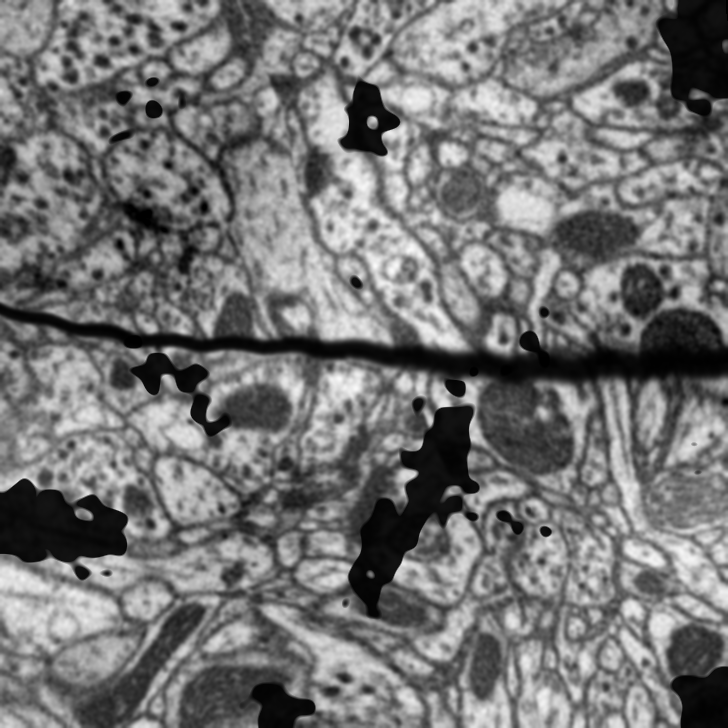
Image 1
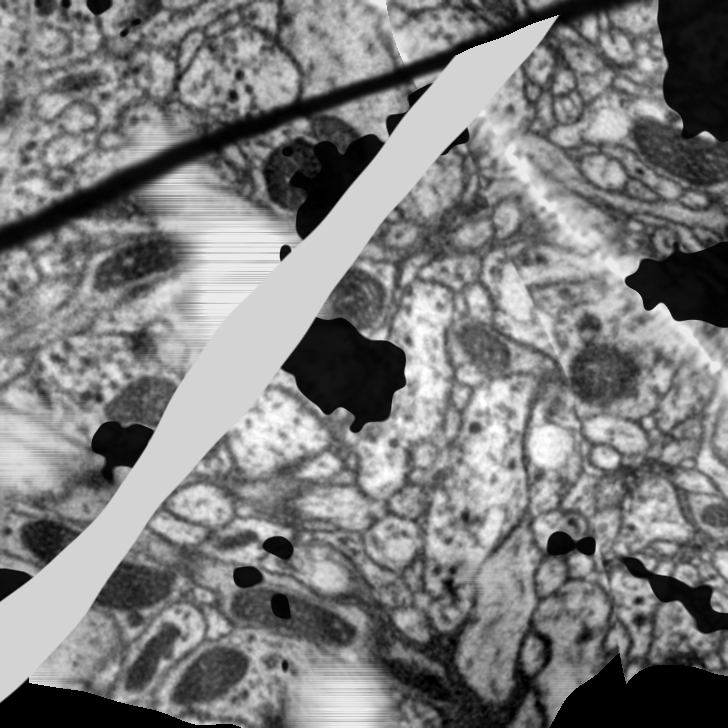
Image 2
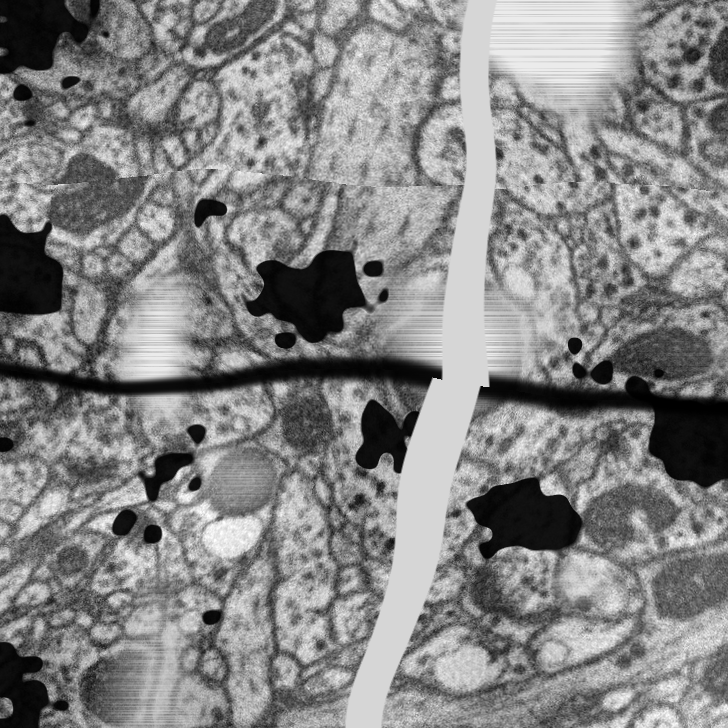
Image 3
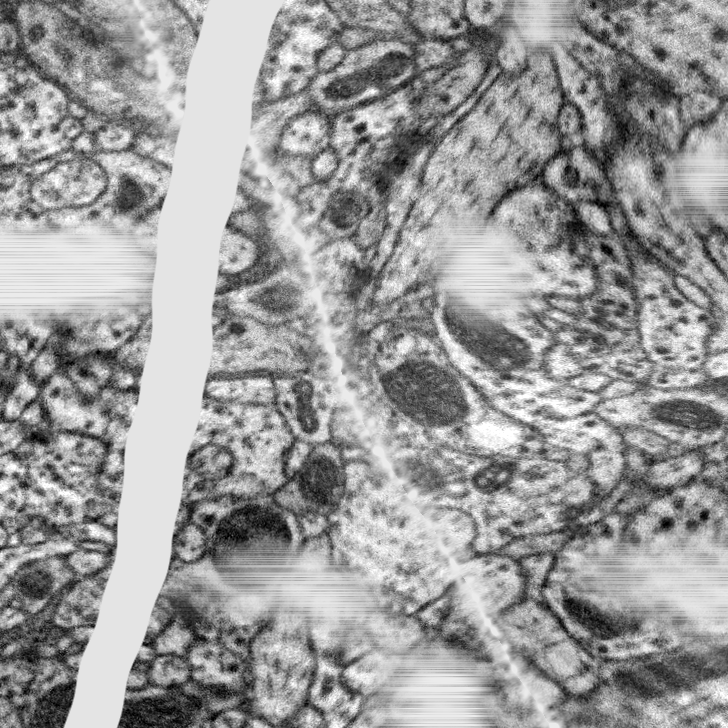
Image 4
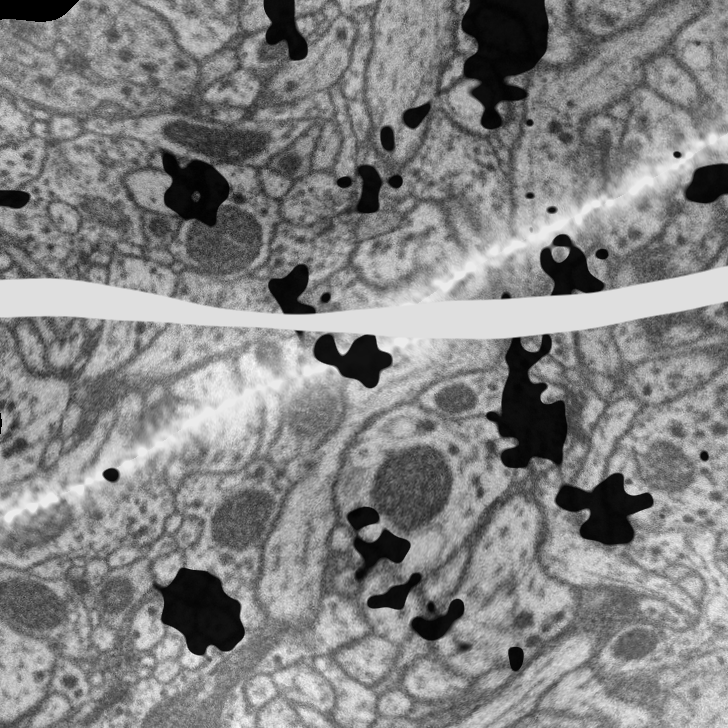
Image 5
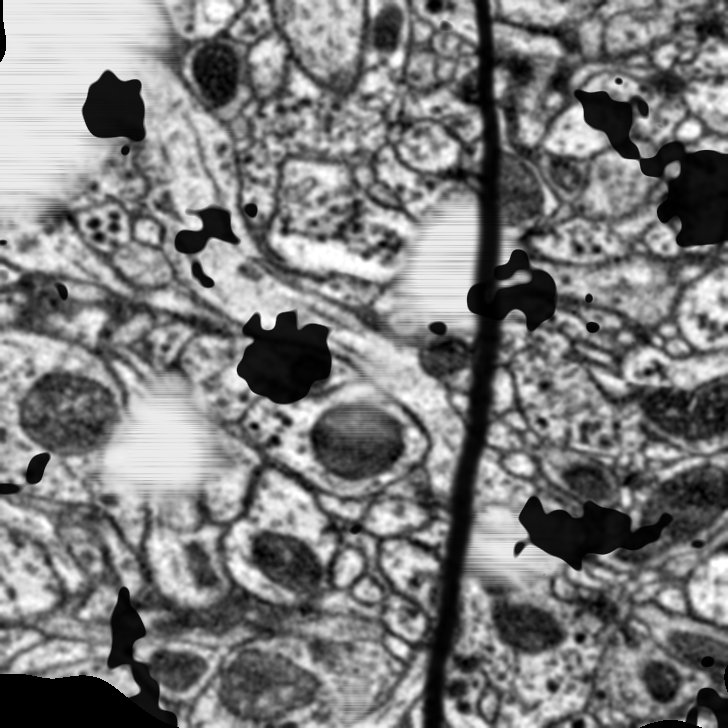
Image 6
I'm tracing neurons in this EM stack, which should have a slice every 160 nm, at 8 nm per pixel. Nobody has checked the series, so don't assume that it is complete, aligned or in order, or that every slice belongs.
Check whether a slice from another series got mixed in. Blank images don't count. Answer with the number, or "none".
none

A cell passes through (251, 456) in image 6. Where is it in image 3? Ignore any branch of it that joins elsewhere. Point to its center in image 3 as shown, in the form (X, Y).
(592, 586)

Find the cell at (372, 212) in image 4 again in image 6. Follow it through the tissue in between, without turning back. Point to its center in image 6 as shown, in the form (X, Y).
(421, 76)

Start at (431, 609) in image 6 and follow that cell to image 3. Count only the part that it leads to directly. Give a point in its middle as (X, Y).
(358, 615)

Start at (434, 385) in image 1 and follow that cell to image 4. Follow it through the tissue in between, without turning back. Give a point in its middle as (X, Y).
(259, 437)

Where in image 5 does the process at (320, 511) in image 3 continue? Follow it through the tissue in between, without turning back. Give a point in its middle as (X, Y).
(356, 709)

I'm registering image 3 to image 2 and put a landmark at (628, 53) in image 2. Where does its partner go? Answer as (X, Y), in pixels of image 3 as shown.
(92, 110)

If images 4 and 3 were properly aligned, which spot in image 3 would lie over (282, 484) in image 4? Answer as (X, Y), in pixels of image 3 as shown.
(266, 419)

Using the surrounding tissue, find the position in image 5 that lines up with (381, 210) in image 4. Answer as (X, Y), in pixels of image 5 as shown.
(331, 150)

